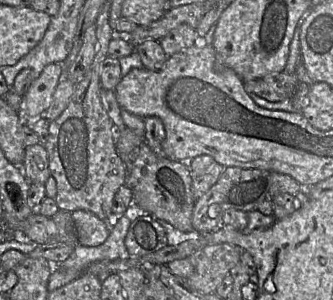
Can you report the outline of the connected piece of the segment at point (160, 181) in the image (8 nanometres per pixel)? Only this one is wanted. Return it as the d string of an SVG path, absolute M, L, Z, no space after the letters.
M142 143L131 164L126 185L133 191L133 205L136 212L150 214L158 221L165 221L182 232L191 232L193 231L192 215L196 203L192 181L193 174L187 162L160 157L147 144Z

